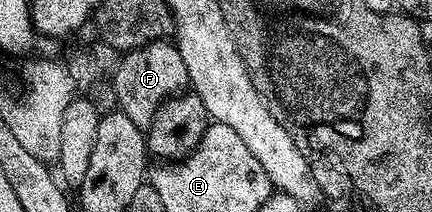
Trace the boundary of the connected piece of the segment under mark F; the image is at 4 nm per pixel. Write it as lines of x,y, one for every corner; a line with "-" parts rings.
169,40
148,42
145,46
128,51
122,58
125,59
118,66
116,63
111,74
116,105
140,130
148,131
157,111
189,86
187,64
183,64
183,56
179,56
176,45

